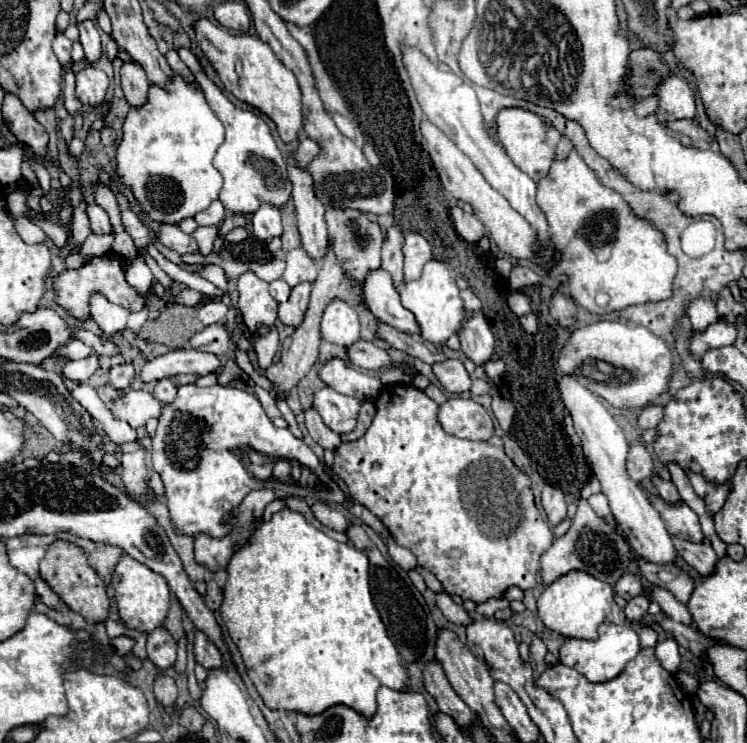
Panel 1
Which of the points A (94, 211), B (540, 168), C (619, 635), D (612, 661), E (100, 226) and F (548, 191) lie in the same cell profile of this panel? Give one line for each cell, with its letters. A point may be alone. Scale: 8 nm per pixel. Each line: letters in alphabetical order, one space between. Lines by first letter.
A E
B
C D
F

